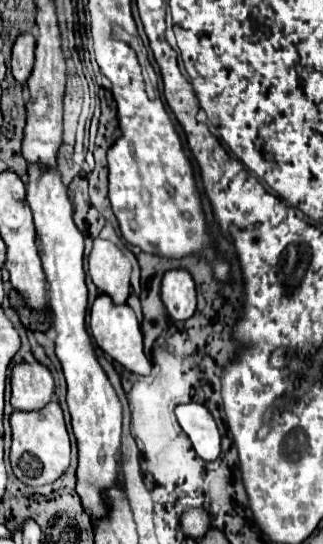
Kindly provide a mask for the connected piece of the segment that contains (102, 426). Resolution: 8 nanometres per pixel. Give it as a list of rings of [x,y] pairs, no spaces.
[[[29,165],[27,203],[33,211],[37,251],[49,281],[49,305],[53,311],[53,329],[57,331],[55,353],[67,379],[67,405],[79,447],[77,493],[91,519],[99,519],[107,511],[105,489],[117,483],[123,405],[95,357],[93,341],[85,327],[89,291],[83,271],[83,233],[73,223],[73,209],[67,199],[67,187],[61,183],[57,169]]]

